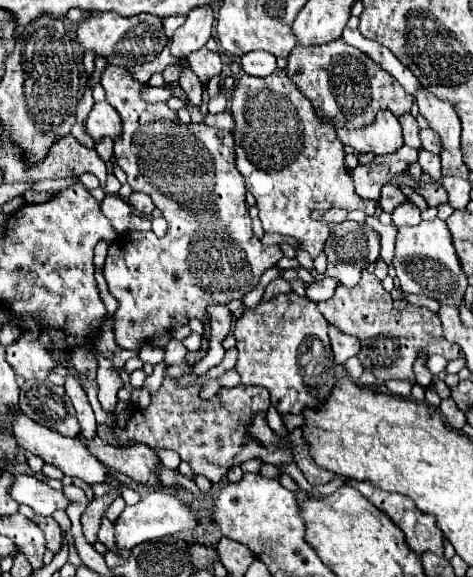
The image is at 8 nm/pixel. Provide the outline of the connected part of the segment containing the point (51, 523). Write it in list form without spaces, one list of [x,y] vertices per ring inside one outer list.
[[[20,506],[20,512],[40,526],[40,530],[44,532],[44,538],[46,538],[46,548],[50,552],[58,554],[60,548],[62,548],[62,532],[60,532],[58,522],[52,516],[38,516],[38,514],[34,514],[28,506]]]

